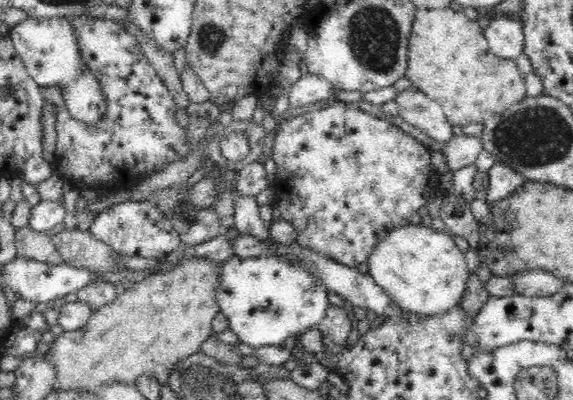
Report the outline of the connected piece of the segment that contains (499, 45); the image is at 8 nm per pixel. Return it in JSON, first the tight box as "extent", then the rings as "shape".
{"extent":[483,16,524,60],"shape":[[[498,16],[483,30],[489,51],[509,60],[515,60],[522,52],[524,33],[516,20]]]}

